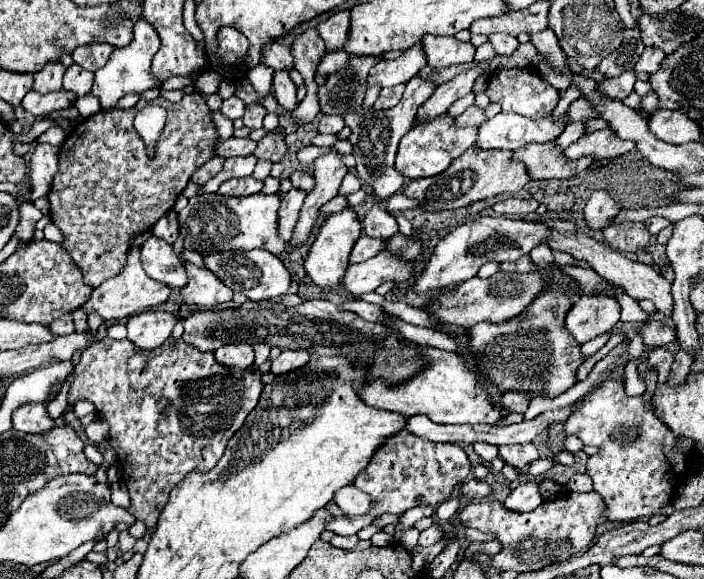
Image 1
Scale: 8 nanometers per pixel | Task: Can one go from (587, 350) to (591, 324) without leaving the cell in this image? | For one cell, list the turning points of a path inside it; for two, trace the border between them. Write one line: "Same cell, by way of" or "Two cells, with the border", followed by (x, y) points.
Two cells, with the border (581, 345), (584, 345), (586, 342), (589, 342), (594, 338), (600, 337), (602, 334), (611, 333)

